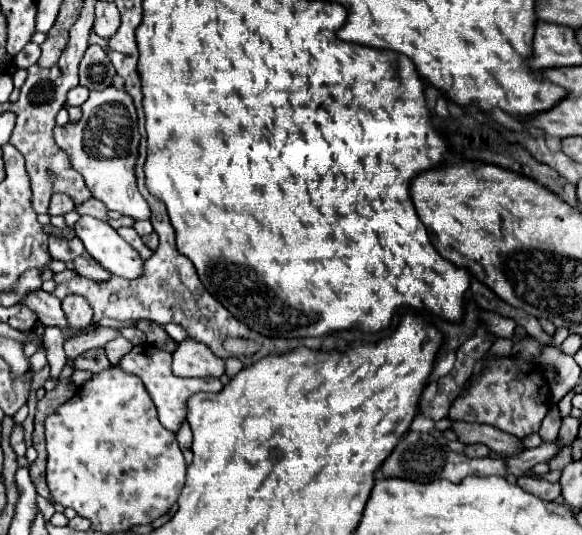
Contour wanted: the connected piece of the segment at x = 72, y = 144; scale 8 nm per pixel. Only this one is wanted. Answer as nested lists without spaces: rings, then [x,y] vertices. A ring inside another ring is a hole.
[[[107,86],[105,90],[91,92],[89,100],[81,106],[83,116],[77,122],[55,126],[55,142],[67,152],[73,168],[85,178],[91,194],[101,200],[109,210],[121,212],[131,218],[149,218],[151,210],[137,190],[135,164],[139,156],[139,130],[137,110],[133,98],[125,88]]]

